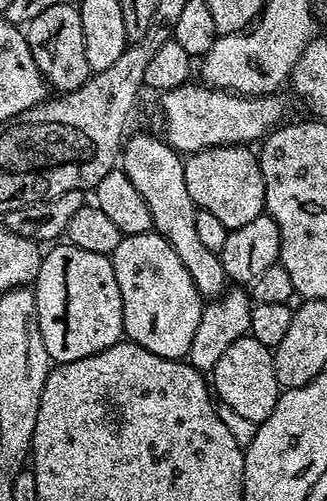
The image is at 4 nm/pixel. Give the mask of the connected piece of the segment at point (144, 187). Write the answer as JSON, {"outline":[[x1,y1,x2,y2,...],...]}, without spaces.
{"outline":[[131,133,125,139,124,149,120,155,120,168,126,173,128,180,132,180,136,192,140,192,140,196,144,196,144,204,148,204,148,208,152,212,153,233,159,234,161,238,168,240,168,244,172,244,172,252,176,252,176,256,180,256,180,264,184,264,184,268,188,268,188,274,192,276,192,284,196,284,198,293,202,295,203,299,213,300,222,297,228,289,228,279,222,267,221,257,215,251,209,250,196,233,198,207,195,206,192,196,188,196,188,184,184,184,183,155,161,137,158,139,153,138,150,134,133,134]]}

